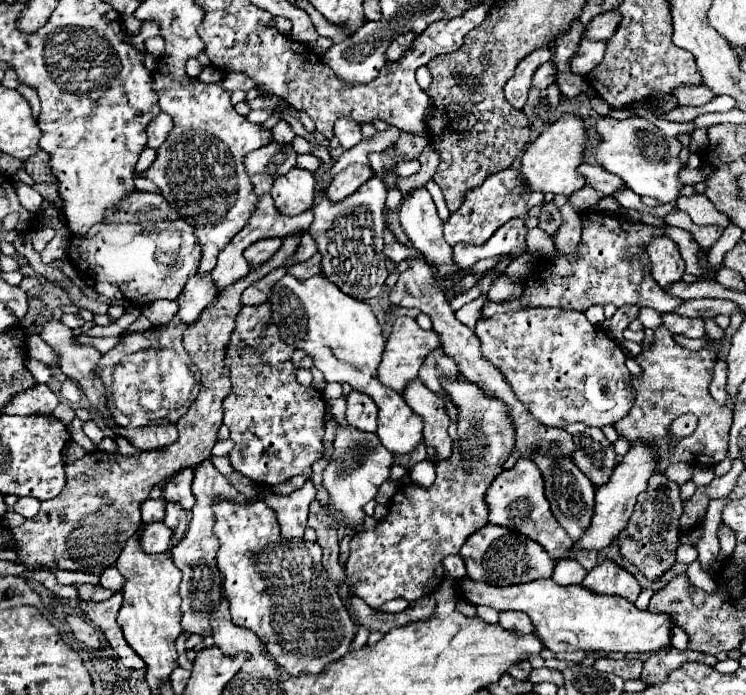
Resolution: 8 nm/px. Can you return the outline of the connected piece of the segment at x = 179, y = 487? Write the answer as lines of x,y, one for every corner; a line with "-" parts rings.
183,469
171,481
167,481
163,489
163,499
167,503
179,503
185,511
191,511
195,505
195,497
191,493
191,481
193,481
193,469

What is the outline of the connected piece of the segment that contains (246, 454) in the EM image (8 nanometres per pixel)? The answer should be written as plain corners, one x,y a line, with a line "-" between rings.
267,303
241,309
225,359
231,369
233,389
223,401
223,423
229,427
235,443
229,455
233,469
261,485
273,487
295,475
309,477
311,465
323,455
321,441
327,405
319,391
297,383
291,361
293,351
291,345
281,341

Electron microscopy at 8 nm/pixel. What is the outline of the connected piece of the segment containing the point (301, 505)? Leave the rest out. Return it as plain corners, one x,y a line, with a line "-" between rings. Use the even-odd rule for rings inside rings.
311,481
305,483
305,487
293,491
291,495
277,495
273,491
260,492
256,499
262,499
275,511
277,523
281,527
281,535
285,539
299,539
303,537
303,531
307,527
307,515
309,515
309,503
315,499
315,487

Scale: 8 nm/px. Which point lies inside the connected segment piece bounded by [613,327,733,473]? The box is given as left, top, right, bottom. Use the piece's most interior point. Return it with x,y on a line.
674,381

